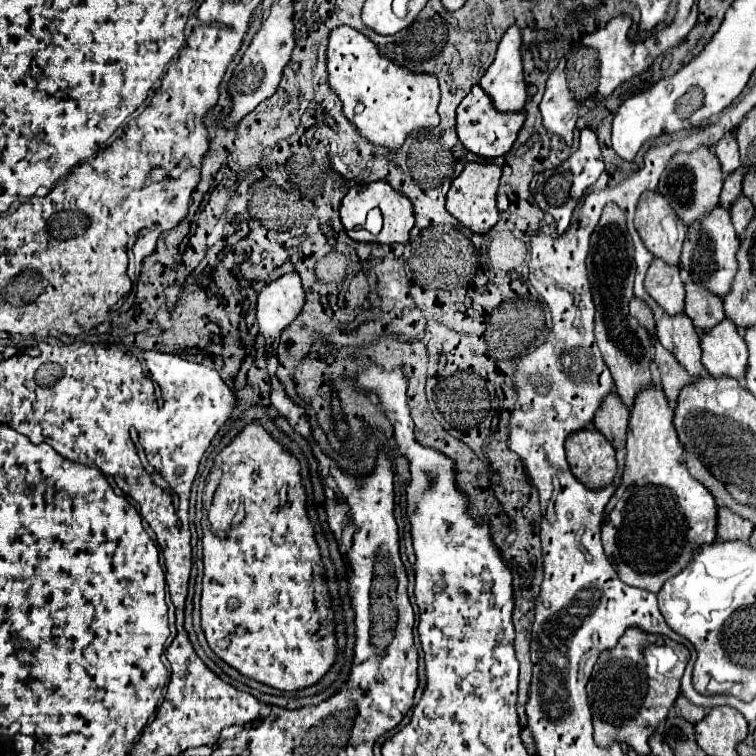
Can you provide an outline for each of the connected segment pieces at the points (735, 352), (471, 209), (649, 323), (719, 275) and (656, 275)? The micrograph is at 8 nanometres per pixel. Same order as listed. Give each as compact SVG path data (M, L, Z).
M730 319L714 325L710 331L704 331L700 337L702 363L712 377L736 377L744 379L748 347Z
M468 163L464 171L452 181L452 187L448 191L446 199L446 209L468 229L474 233L488 233L496 221L498 221L498 209L496 209L496 191L500 183L502 169L494 163L484 165L484 163Z
M634 297L634 299L630 301L630 315L636 317L638 323L640 323L642 327L648 329L650 335L654 335L654 317L652 317L652 309L650 309L642 299Z
M714 207L710 215L704 215L698 219L698 223L688 225L688 233L682 247L682 259L680 265L690 271L692 279L698 281L702 287L712 291L714 295L726 295L730 291L730 283L736 275L736 249L740 247L740 239L732 227L730 211L724 207Z
M654 259L646 273L646 291L668 313L676 315L684 311L684 283L678 277L678 267L668 265L662 259Z

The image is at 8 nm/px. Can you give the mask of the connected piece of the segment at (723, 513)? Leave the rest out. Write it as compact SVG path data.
M718 507L718 521L716 521L716 537L724 541L746 541L754 529L754 523L734 515L728 507Z

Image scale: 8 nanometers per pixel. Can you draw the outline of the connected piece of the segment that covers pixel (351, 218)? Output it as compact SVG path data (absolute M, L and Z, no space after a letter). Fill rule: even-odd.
M374 181L374 183L362 183L362 185L356 185L354 189L350 189L346 193L346 197L342 199L342 207L340 207L340 219L342 219L342 225L344 229L348 231L348 235L354 239L354 241L372 241L372 243L406 243L408 241L408 235L416 223L414 219L414 211L412 211L412 203L408 199L404 199L406 195L402 195L400 191L394 191L390 187L390 183L386 181ZM374 207L380 207L382 211L382 219L384 219L384 227L378 235L372 235L364 229L360 229L360 225L366 221L366 215L370 209Z

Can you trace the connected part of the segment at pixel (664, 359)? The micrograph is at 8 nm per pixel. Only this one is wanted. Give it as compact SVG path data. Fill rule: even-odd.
M654 341L654 347L656 347L656 357L654 357L654 363L658 365L660 373L662 373L662 387L664 387L664 393L668 397L668 403L670 407L674 409L676 405L676 397L680 393L680 389L684 385L688 385L692 381L692 377L688 375L688 371L678 363L678 359L666 351L658 341Z

